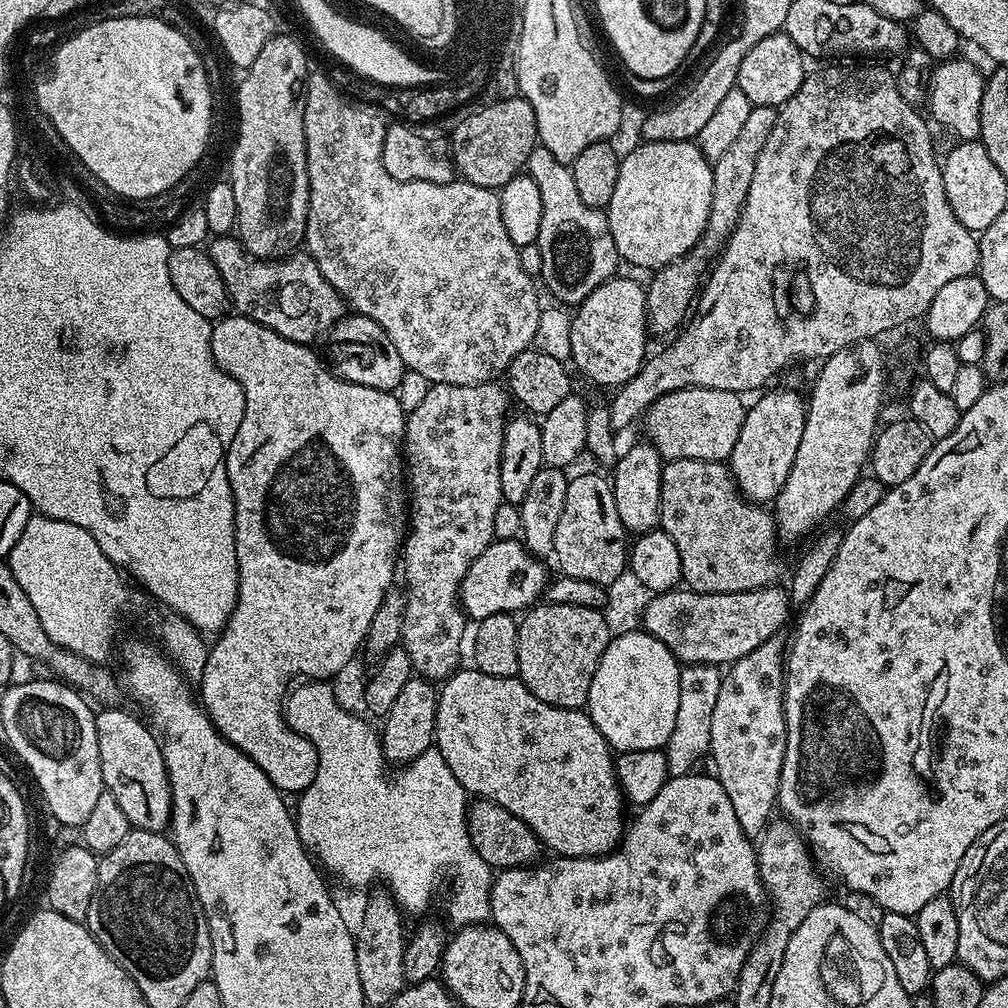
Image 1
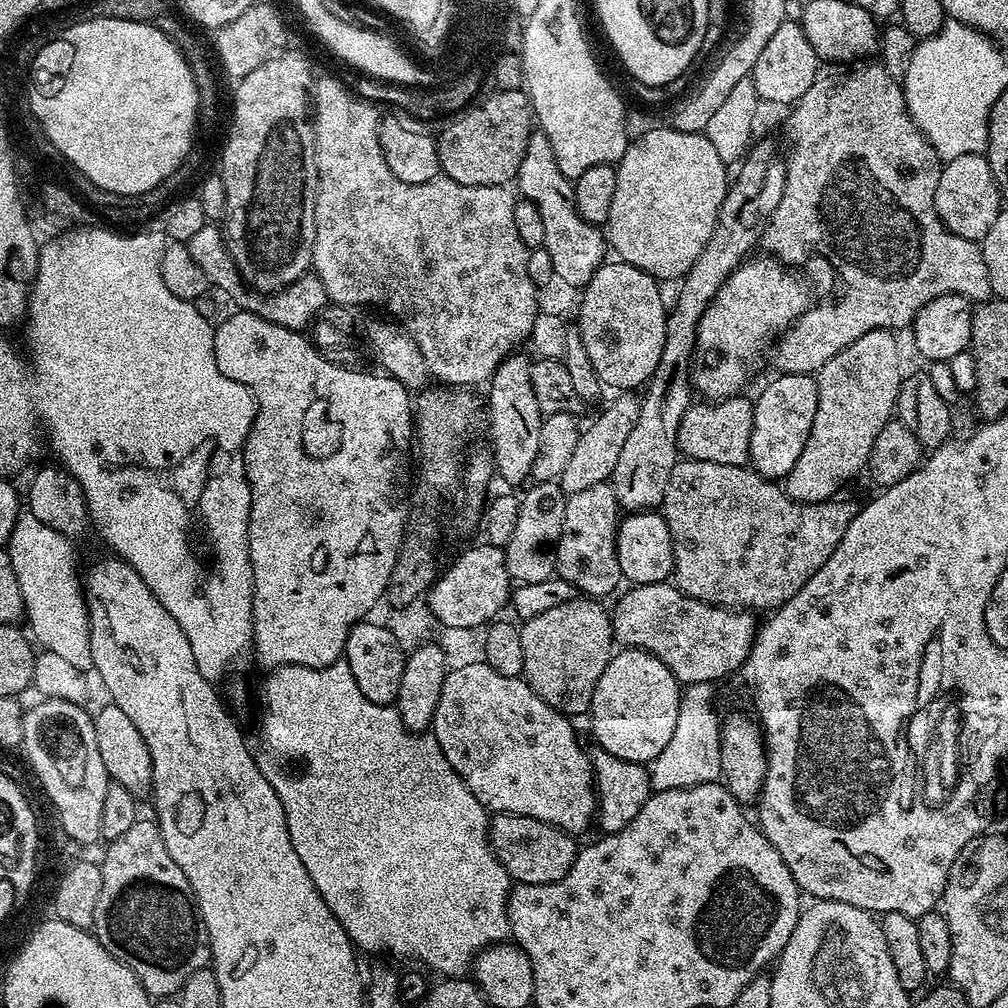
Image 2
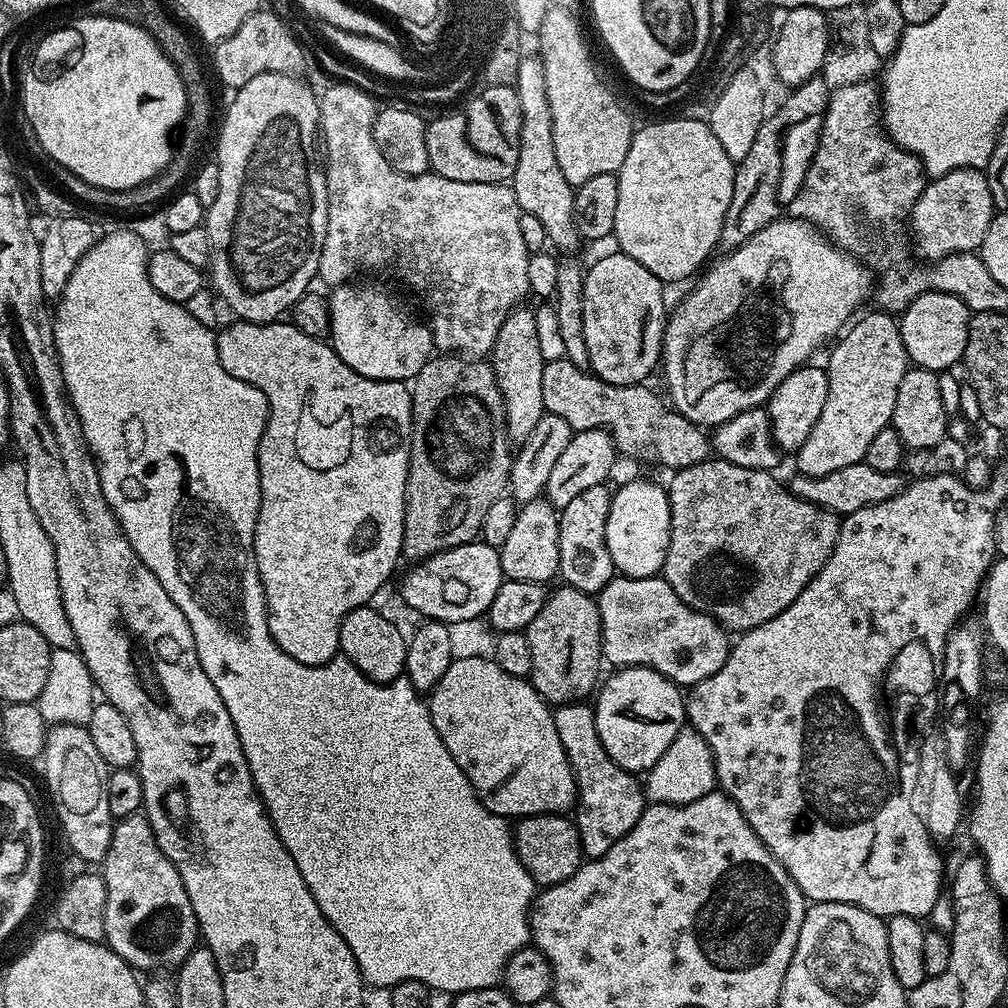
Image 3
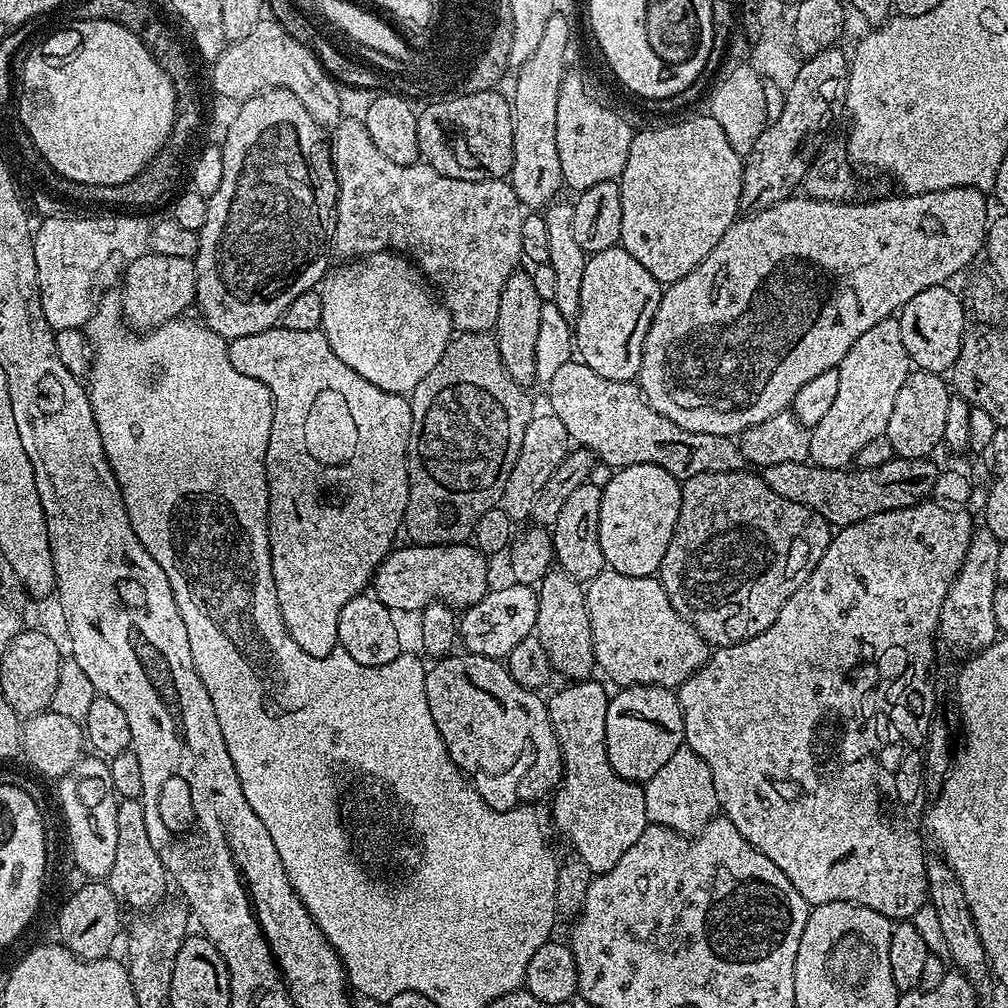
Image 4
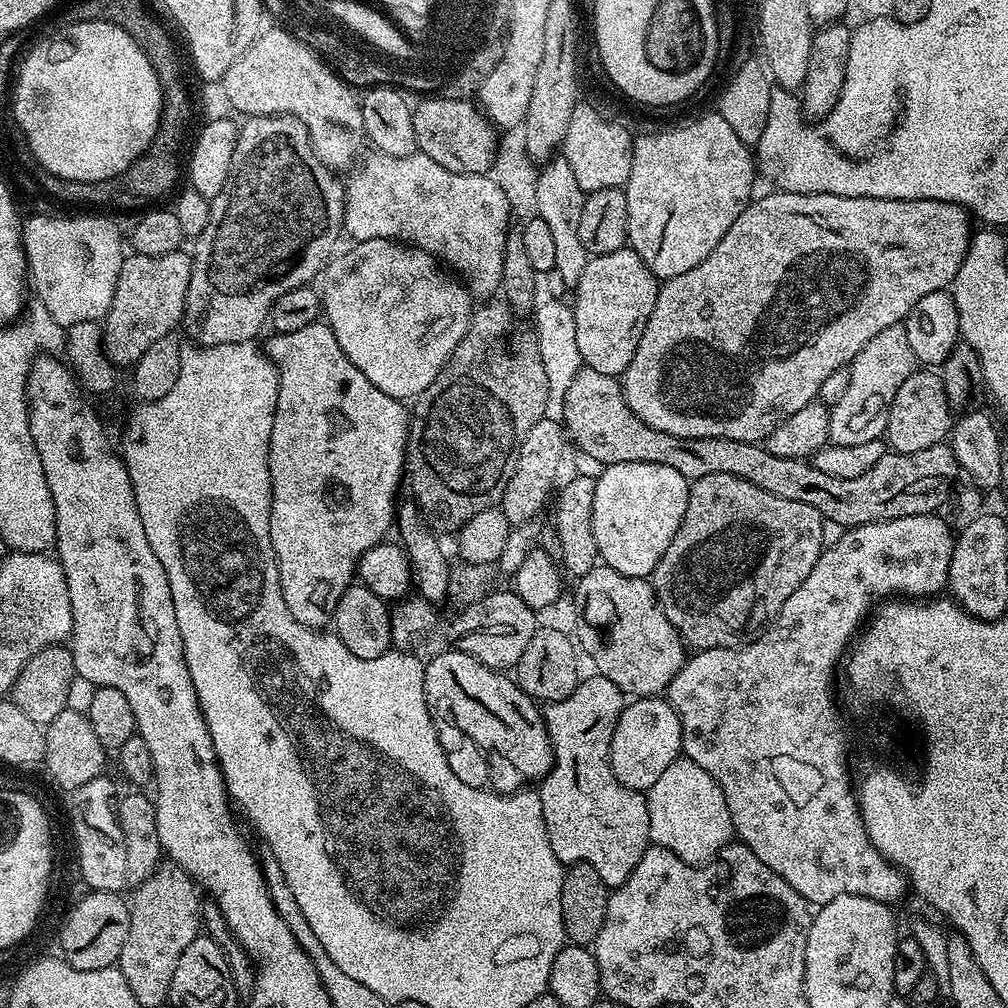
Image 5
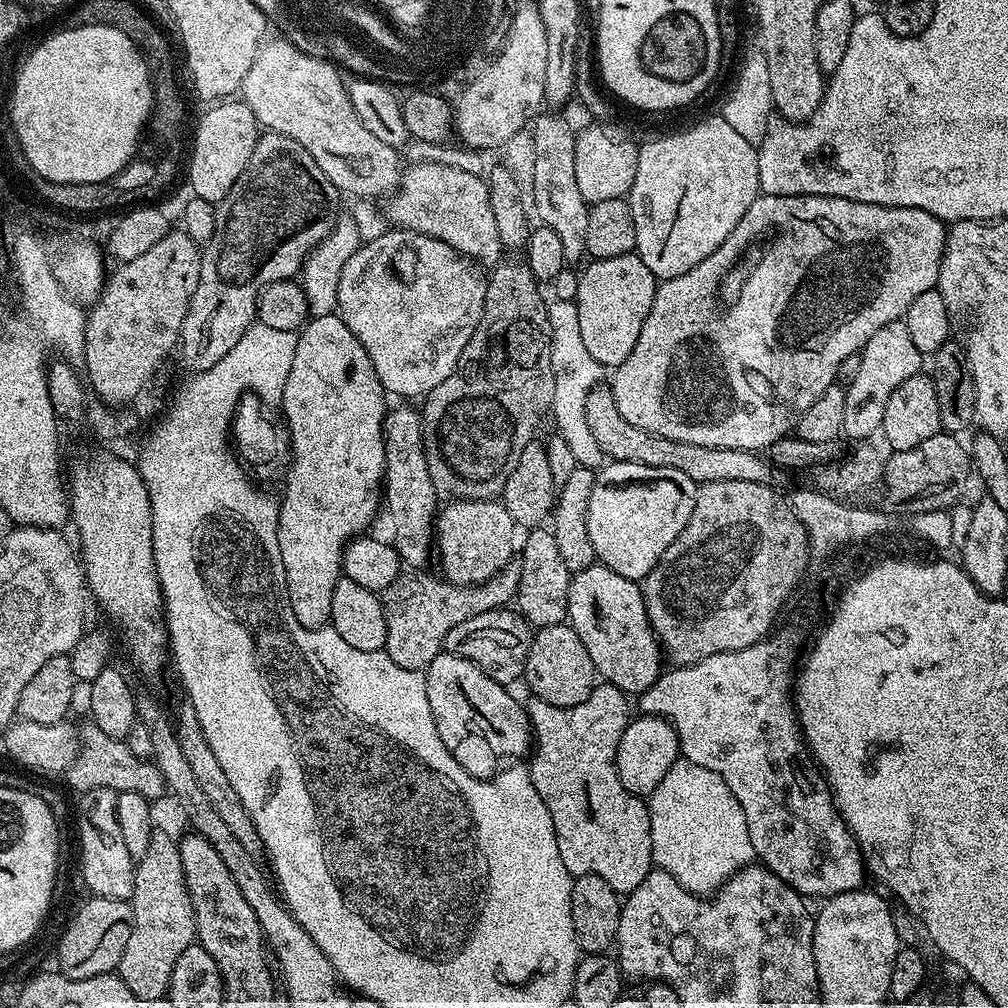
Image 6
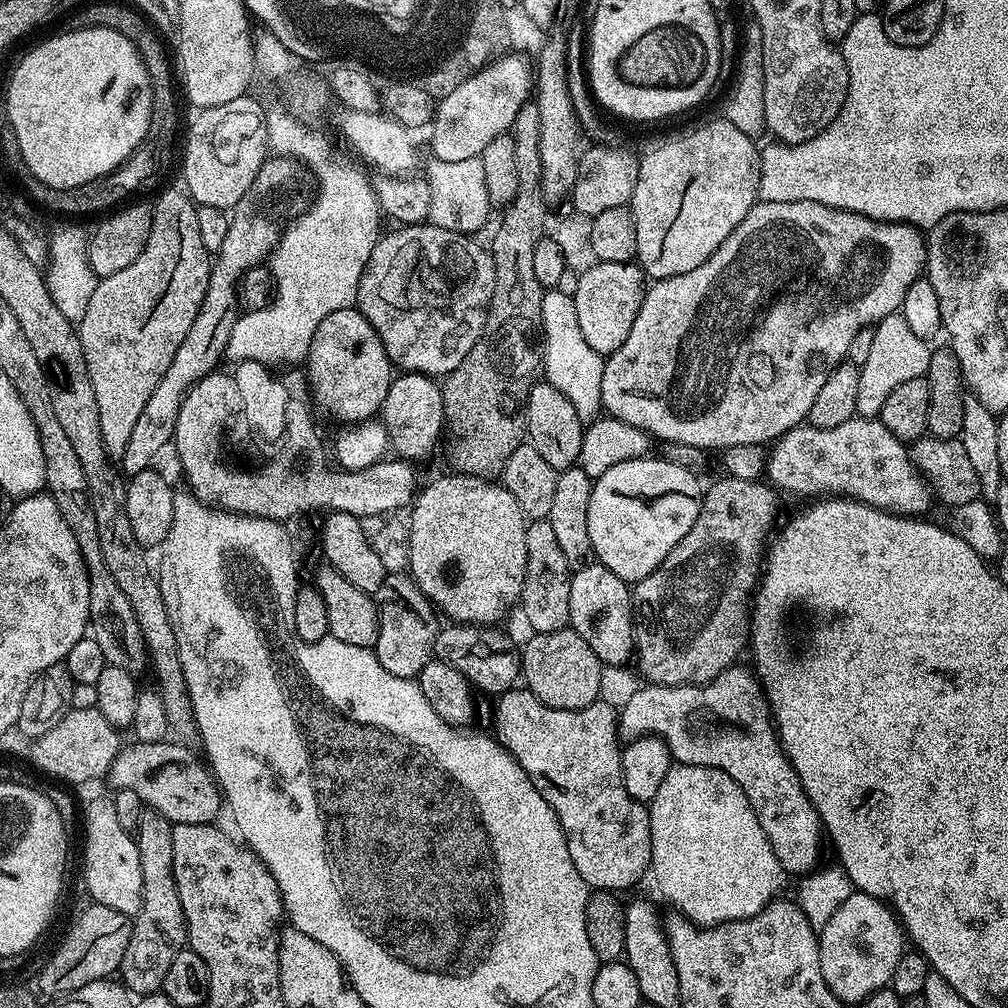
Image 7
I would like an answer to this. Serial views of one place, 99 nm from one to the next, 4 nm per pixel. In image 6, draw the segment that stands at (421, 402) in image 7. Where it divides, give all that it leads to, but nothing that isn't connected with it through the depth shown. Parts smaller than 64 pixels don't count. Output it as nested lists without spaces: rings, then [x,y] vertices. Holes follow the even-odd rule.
[[[412,408],[392,409],[384,418],[384,492],[390,496],[398,542],[394,545],[401,561],[411,569],[422,570],[434,550],[435,518],[438,497],[432,481],[424,450],[423,419]]]

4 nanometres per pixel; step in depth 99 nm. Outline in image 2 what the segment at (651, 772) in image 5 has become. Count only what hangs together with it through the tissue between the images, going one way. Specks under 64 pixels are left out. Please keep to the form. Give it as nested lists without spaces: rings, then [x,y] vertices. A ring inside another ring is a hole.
[[[621,647],[594,687],[590,717],[595,743],[614,754],[614,758],[645,766],[651,764],[674,735],[681,691],[674,674],[654,654],[645,648]]]

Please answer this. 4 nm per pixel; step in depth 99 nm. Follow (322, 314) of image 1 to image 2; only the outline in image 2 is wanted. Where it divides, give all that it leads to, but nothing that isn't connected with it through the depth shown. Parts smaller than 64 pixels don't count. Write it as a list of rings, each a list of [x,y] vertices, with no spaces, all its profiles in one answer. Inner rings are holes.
[[[209,222],[197,230],[194,238],[186,241],[190,250],[190,258],[194,258],[195,264],[200,267],[202,274],[206,274],[209,285],[220,292],[225,292],[236,303],[237,309],[252,312],[255,316],[266,318],[278,326],[286,326],[297,330],[304,330],[315,321],[316,317],[323,313],[326,307],[326,297],[322,282],[315,274],[299,276],[290,286],[280,288],[276,292],[261,294],[248,287],[240,279],[240,272],[234,266],[234,258],[224,245],[224,233],[215,223]]]

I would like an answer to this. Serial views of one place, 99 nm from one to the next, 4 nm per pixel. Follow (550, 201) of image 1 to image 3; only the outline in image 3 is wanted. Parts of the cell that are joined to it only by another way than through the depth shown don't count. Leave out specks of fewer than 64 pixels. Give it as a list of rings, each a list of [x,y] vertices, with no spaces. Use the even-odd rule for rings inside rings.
[[[525,55],[518,66],[518,78],[514,85],[518,94],[518,106],[522,106],[522,130],[518,166],[510,181],[512,193],[521,212],[534,214],[548,235],[548,244],[553,249],[561,248],[564,254],[572,254],[582,244],[574,222],[574,185],[566,182],[558,158],[554,154],[554,126],[550,118],[550,102],[546,98],[544,62],[539,55]]]

